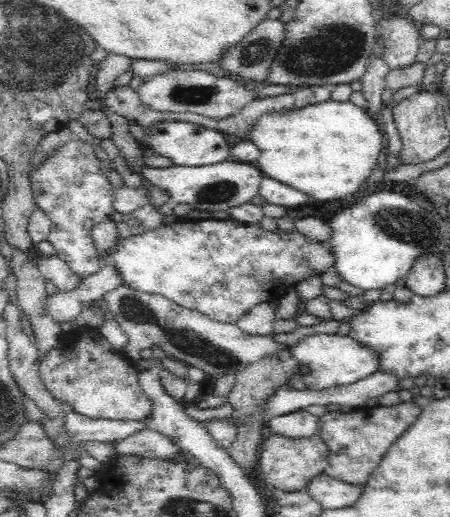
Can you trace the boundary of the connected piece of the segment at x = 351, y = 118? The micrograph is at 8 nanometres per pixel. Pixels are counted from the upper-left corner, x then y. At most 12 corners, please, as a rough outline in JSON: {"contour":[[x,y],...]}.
{"contour":[[350,100],[268,110],[260,175],[312,201],[355,194],[386,142]]}

